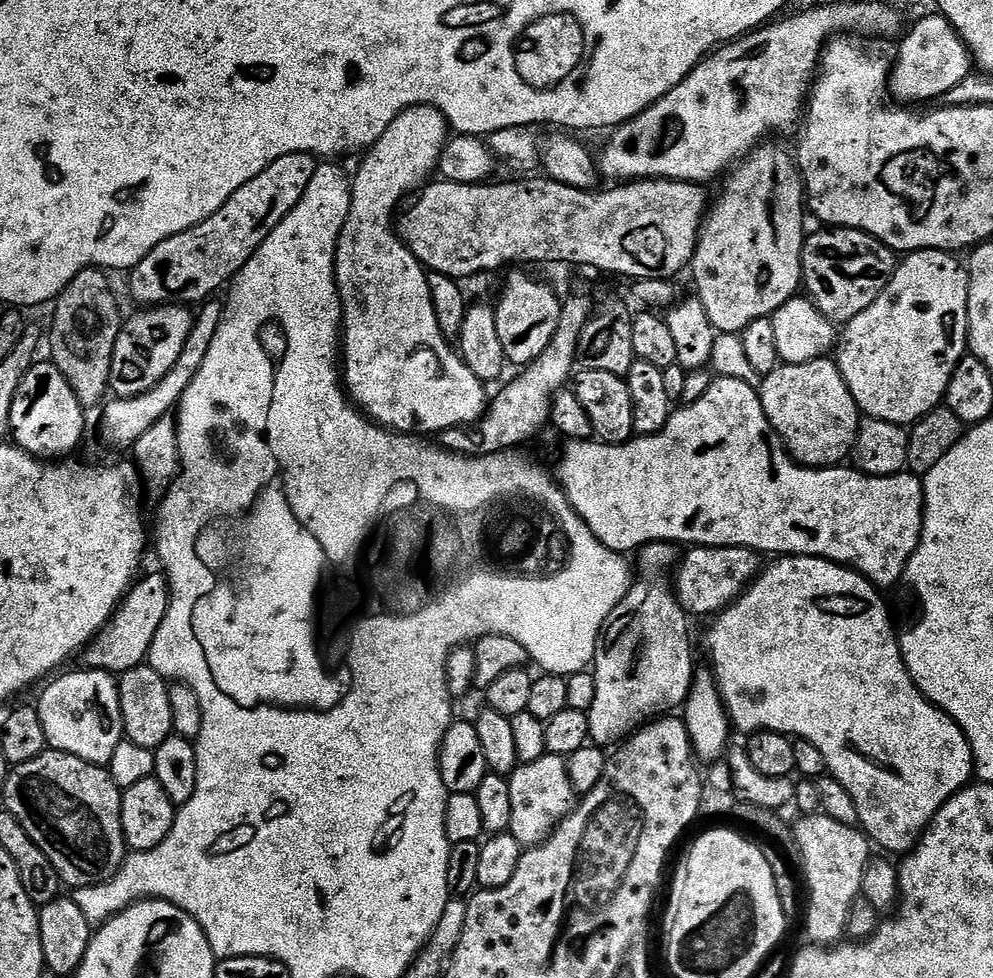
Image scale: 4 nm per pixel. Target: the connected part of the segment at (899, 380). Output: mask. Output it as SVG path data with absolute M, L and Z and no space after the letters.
M923 248L920 252L907 253L897 263L896 272L882 290L882 294L878 294L876 301L870 306L866 306L866 310L862 310L862 314L858 314L843 325L838 336L838 347L835 349L834 359L854 402L860 407L861 413L865 417L901 426L911 426L928 412L933 412L935 408L941 407L946 390L950 386L950 378L960 359L966 355L968 348L968 270L963 263L959 264L956 259L957 257L953 253L940 252L936 248Z

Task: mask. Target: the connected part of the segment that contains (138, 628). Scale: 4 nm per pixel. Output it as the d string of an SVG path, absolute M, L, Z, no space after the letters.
M163 571L152 572L145 580L143 578L137 579L124 595L124 599L120 601L115 614L108 619L107 626L84 649L82 653L82 659L84 659L83 667L88 670L113 674L129 672L132 668L141 667L147 661L148 651L154 642L154 634L158 634L158 626L162 626L162 622L166 618L166 610L171 597L172 594L168 590L168 578Z

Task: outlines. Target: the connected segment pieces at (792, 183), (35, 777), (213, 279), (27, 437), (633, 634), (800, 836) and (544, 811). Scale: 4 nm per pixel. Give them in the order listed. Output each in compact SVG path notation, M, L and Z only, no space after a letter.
M761 143L752 149L723 177L724 189L709 207L700 236L696 239L696 253L692 255L690 273L696 283L695 295L709 316L717 333L744 331L750 322L773 316L787 300L802 288L800 259L804 253L804 216L806 193L804 182L796 167L795 159L780 144Z
M45 750L38 758L30 758L30 762L15 765L2 785L2 792L3 807L22 822L22 830L26 830L42 854L54 862L54 870L58 870L61 881L67 887L69 884L69 889L100 884L124 865L126 845L120 813L122 789L112 781L107 767L82 762L82 758L74 758L74 754Z
M291 152L266 166L262 174L250 178L250 182L239 188L210 218L154 246L127 277L130 296L140 306L196 306L215 297L216 291L235 278L258 246L266 242L274 226L298 206L298 198L306 194L306 186L310 186L310 178L314 178L317 163L317 157L310 152Z
M36 362L22 378L18 392L14 396L13 406L10 411L11 439L22 450L37 458L56 458L63 452L72 452L84 440L84 415L86 409L78 402L74 390L70 390L70 382L62 378L62 370L55 368L51 362Z
M666 540L645 544L639 549L639 556L640 572L648 580L640 580L637 584L635 581L629 587L626 598L622 598L622 602L618 602L618 606L614 606L614 610L608 615L608 622L599 644L596 645L594 706L587 713L590 722L588 734L591 743L596 746L619 745L641 726L665 714L675 713L688 699L688 692L692 688L694 663L692 664L692 640L688 637L690 617L676 601L675 591L660 581L668 571L669 575L677 567L677 545Z
M823 814L801 815L799 819L794 824L794 831L796 852L804 859L804 880L808 883L808 936L812 939L809 941L816 946L832 946L845 939L852 907L862 895L860 887L870 859L870 841L859 827L842 826L842 822L834 822L834 818Z
M544 755L538 762L520 764L507 777L510 786L510 826L508 832L521 846L535 846L548 839L578 803L570 786L568 761L563 756Z

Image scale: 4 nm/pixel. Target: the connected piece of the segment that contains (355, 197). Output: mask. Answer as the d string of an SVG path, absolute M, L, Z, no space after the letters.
M419 104L398 114L398 118L386 126L386 134L367 149L360 169L356 176L354 172L351 177L350 214L336 244L336 285L344 304L342 383L355 407L373 424L393 432L441 434L450 428L472 426L484 416L490 403L489 393L484 393L485 381L478 379L474 370L466 366L459 351L438 326L434 302L430 298L429 273L394 231L394 217L401 207L400 199L407 192L415 193L429 183L428 175L439 169L440 156L449 139L448 119L429 104Z

